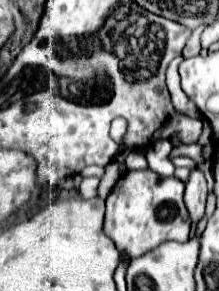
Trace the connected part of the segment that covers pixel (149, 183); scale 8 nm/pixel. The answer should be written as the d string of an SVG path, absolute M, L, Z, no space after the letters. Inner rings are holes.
M128 170L120 176L106 198L104 232L114 240L120 254L138 258L166 240L186 242L190 238L192 220L182 200L184 182L170 176L164 178L152 170Z

